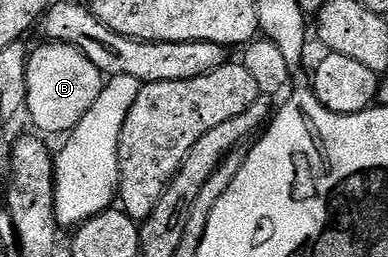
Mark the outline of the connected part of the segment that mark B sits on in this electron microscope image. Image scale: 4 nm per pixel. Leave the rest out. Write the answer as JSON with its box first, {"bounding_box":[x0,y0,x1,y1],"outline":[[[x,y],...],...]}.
{"bounding_box":[25,41,104,134],"outline":[[[59,41],[42,43],[38,50],[30,53],[28,59],[25,112],[30,113],[39,134],[69,134],[99,98],[103,84],[104,74],[75,45],[65,45]]]}

